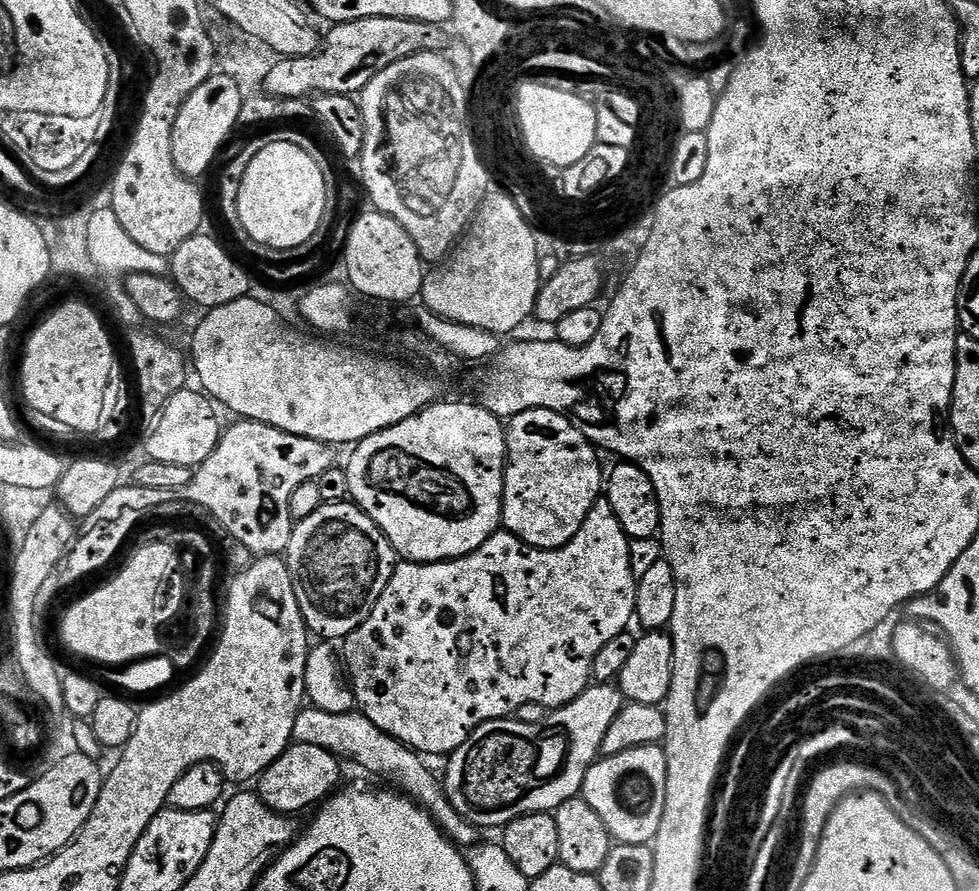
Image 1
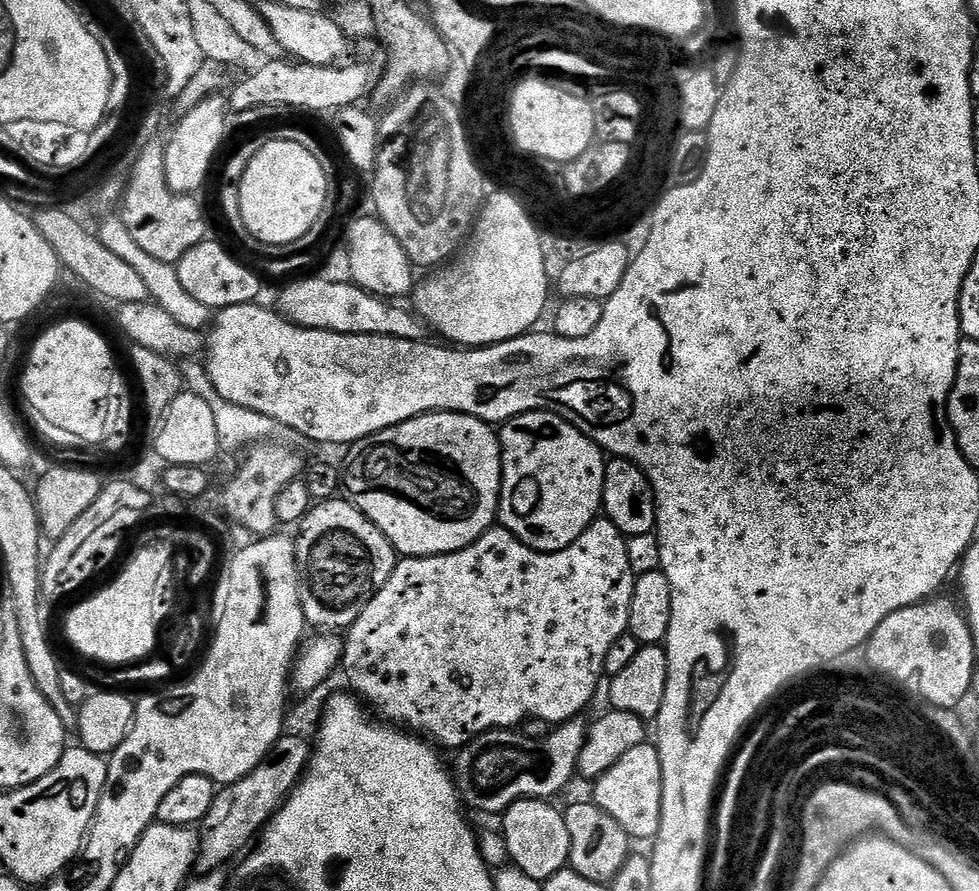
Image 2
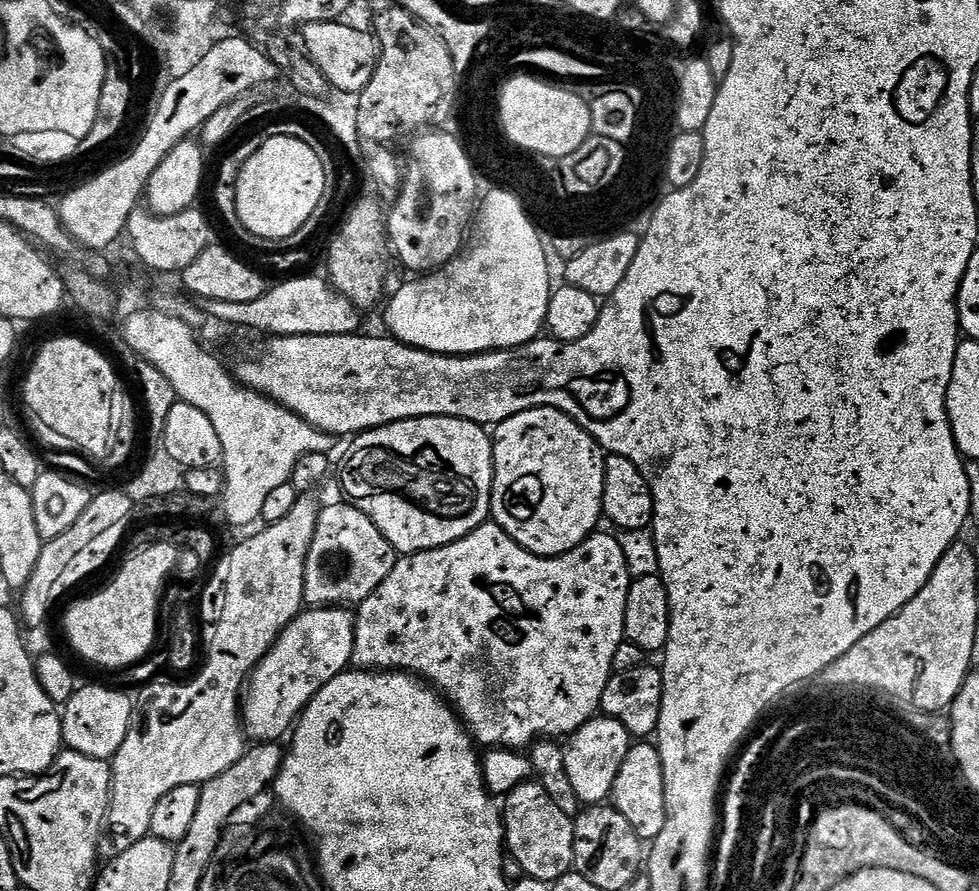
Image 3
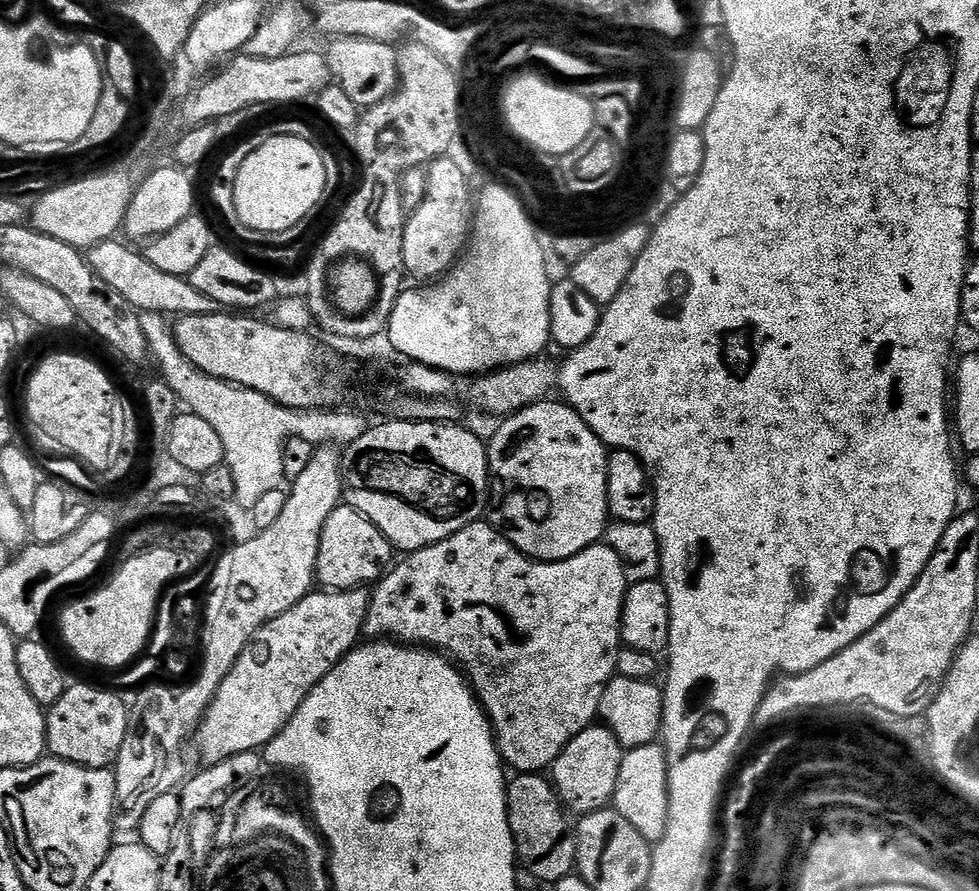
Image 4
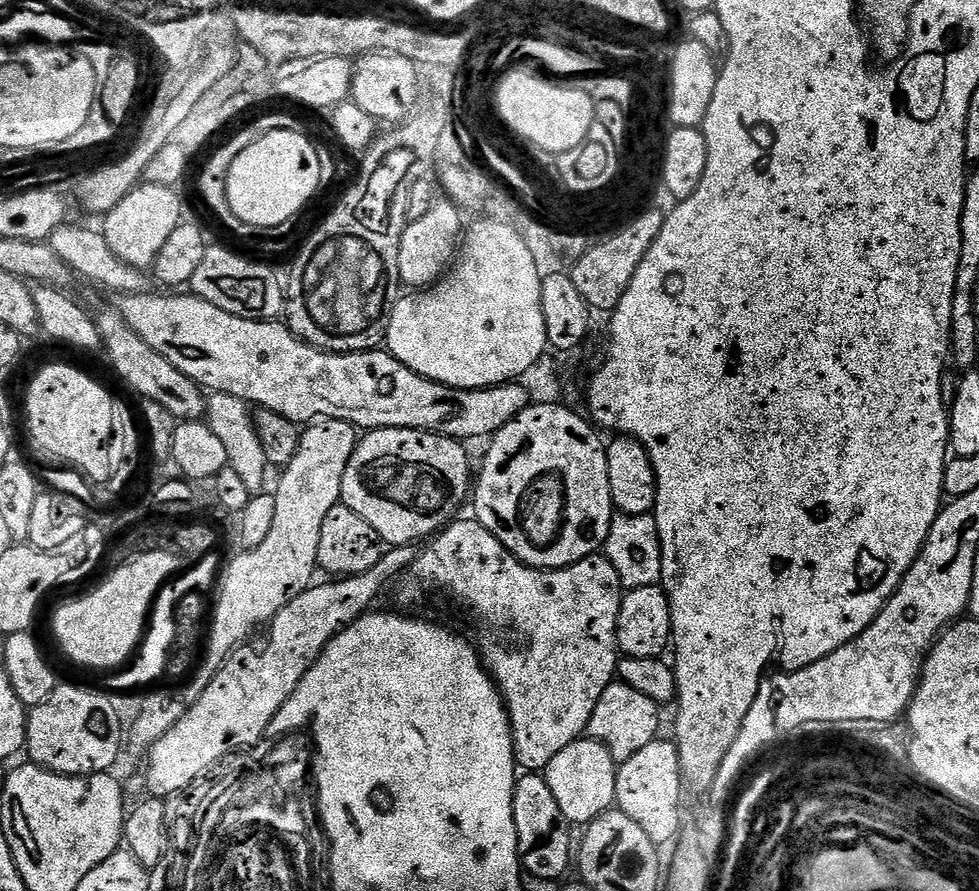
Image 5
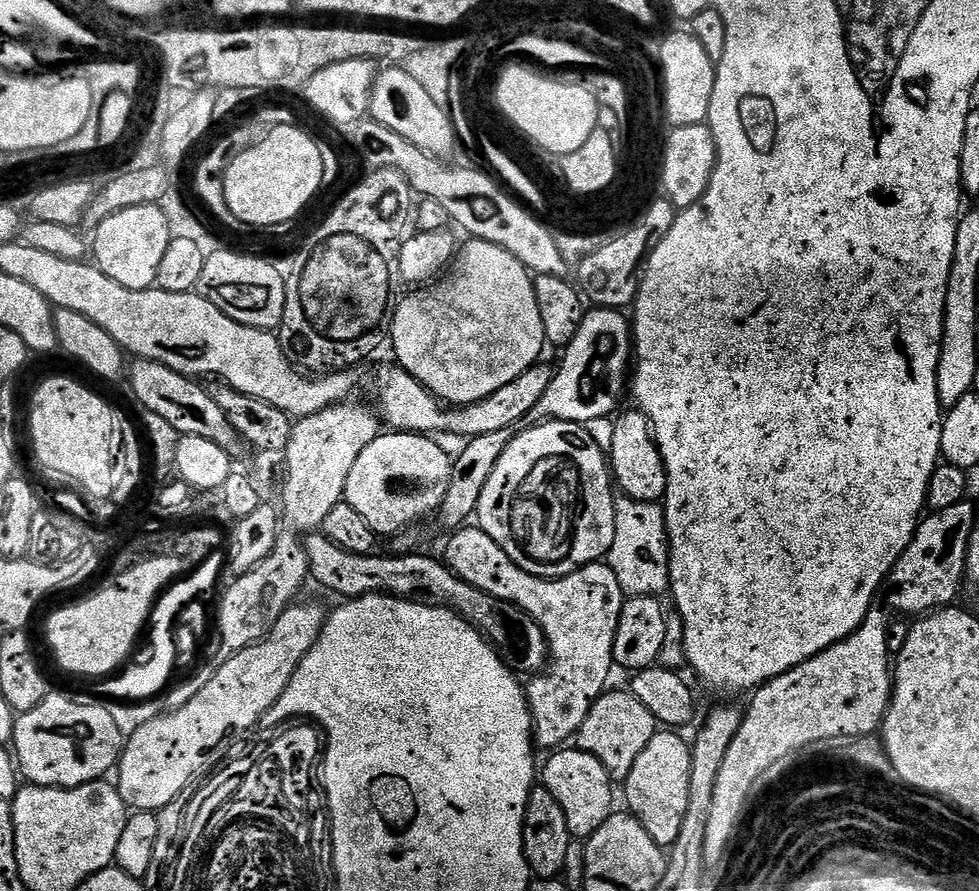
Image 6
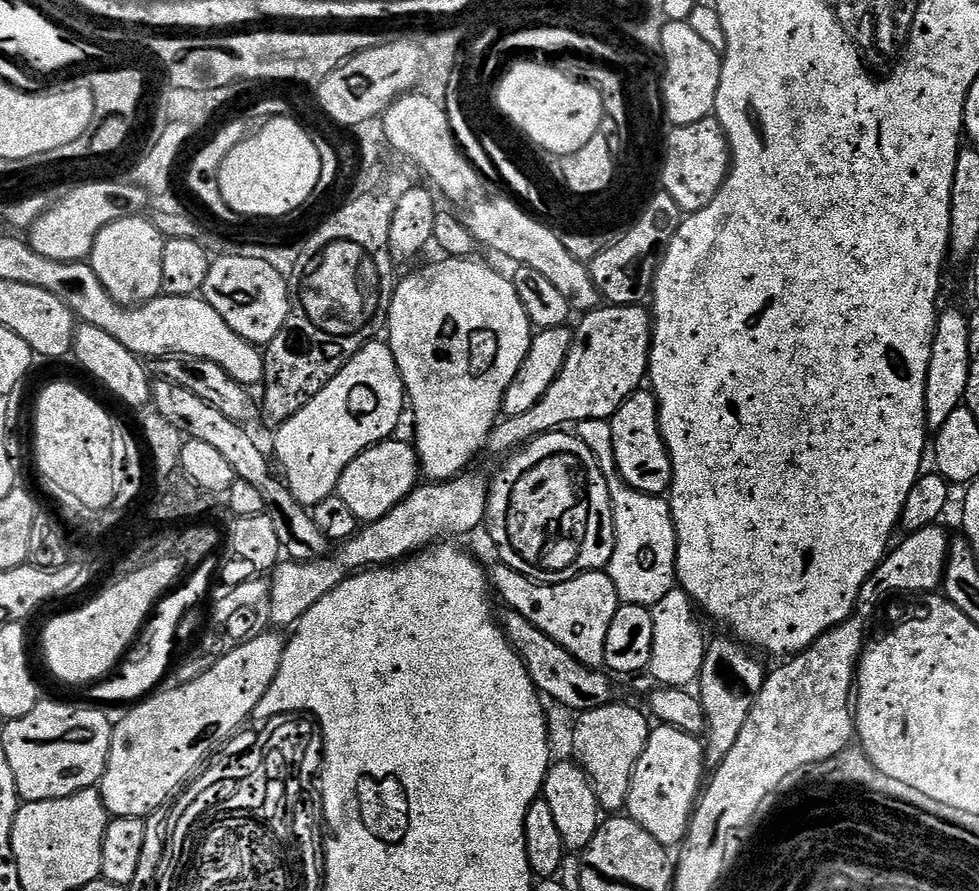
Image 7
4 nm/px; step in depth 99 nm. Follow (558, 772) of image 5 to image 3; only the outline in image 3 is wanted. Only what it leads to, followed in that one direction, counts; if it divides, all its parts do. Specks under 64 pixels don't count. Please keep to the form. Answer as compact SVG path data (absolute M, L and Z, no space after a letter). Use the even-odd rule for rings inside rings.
M600 714L588 720L578 731L567 737L562 748L562 767L566 775L570 777L570 783L574 786L574 794L578 794L581 805L591 806L605 803L611 797L614 778L618 778L618 770L622 770L622 762L626 762L626 754L631 750L634 737L614 718Z

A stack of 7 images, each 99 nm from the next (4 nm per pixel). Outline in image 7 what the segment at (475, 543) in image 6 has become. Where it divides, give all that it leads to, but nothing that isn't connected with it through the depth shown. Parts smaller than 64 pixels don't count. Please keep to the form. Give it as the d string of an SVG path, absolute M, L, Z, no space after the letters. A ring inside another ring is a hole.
M496 562L490 568L490 584L495 595L500 595L511 611L530 618L530 622L534 622L538 630L554 638L558 646L570 650L570 654L574 654L578 662L591 668L600 668L603 665L606 634L610 631L610 622L614 622L616 609L622 603L607 571L584 572L581 576L575 576L561 584L539 584L537 580L518 574L518 570L508 564Z

